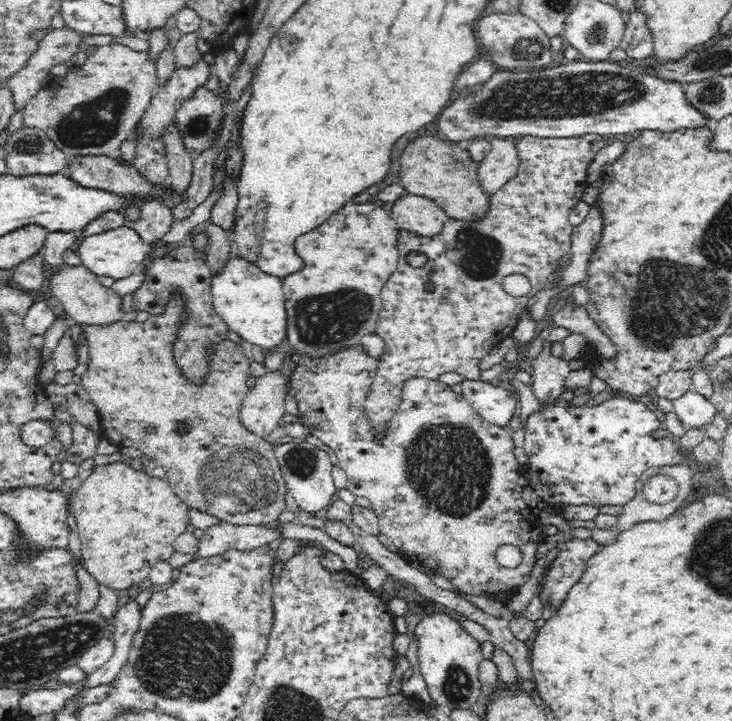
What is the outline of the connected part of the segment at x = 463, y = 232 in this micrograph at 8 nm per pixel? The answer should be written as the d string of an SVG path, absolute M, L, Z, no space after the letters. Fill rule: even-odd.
M581 134L578 137L568 138L544 138L524 135L513 140L517 155L519 156L517 173L508 180L502 188L489 195L487 198L487 207L483 210L482 214L470 220L456 220L450 218L449 222L446 222L444 225L442 232L434 236L421 235L414 231L395 228L397 231L397 248L398 252L400 252L400 264L398 264L398 272L390 278L390 282L386 284L386 288L384 288L384 292L382 292L382 308L380 309L380 316L375 326L375 333L378 334L380 338L384 339L385 348L384 352L377 358L379 366L378 374L375 376L373 385L367 392L364 403L364 412L366 412L368 424L370 424L370 428L372 428L374 434L383 434L388 428L388 422L391 422L395 412L399 409L402 382L405 378L421 376L424 378L436 379L439 374L456 372L456 374L462 376L464 380L480 381L481 368L479 364L482 358L488 356L490 350L492 350L496 344L499 344L510 336L512 329L518 324L519 318L525 312L526 301L540 289L549 286L547 281L548 278L560 267L560 261L568 258L570 255L574 225L570 223L569 215L573 213L573 208L582 201L582 194L584 194L586 182L588 182L588 178L590 178L587 170L589 169L594 155L605 146L602 135ZM411 251L424 253L427 256L428 263L422 267L422 270L416 270L416 268L410 266L406 261L406 255ZM512 274L522 274L522 276L528 278L528 282L530 282L530 292L528 292L528 294L516 298L516 296L512 296L512 294L508 294L508 292L504 290L504 284L502 284L502 282L504 282L506 276L512 276Z

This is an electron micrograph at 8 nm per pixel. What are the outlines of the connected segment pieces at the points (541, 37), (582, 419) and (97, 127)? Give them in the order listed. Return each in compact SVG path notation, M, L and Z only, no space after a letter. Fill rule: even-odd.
M490 13L481 18L477 26L478 36L484 50L491 56L498 67L508 70L521 68L540 69L554 62L550 37L539 27L539 24L522 13Z
M538 354L531 362L531 380L533 391L544 401L550 401L549 406L539 414L530 416L527 421L524 436L524 452L528 457L531 471L526 483L540 496L543 505L555 509L564 506L625 506L632 499L639 497L637 483L645 471L654 467L685 466L690 468L693 475L701 471L695 464L693 456L680 446L678 439L673 437L666 428L659 412L652 412L638 401L616 396L602 402L593 408L572 406L573 404L554 399L566 390L564 381L572 371L568 361L551 354Z
M120 43L96 48L82 66L68 69L66 78L57 78L58 87L40 89L23 104L22 126L42 130L65 156L108 156L116 154L119 144L134 130L157 90L156 68L146 52Z

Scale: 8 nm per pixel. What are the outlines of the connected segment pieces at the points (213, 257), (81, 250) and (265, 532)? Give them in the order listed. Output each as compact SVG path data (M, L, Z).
M207 222L203 228L210 236L210 250L206 252L205 264L210 269L212 277L215 277L221 274L227 262L235 257L231 244L232 238L229 229L225 230L214 222Z
M125 221L121 225L109 228L104 232L87 236L82 242L78 242L75 250L92 272L102 276L110 276L114 279L132 275L134 269L147 253L147 244L142 235L130 223Z
M216 521L203 530L199 540L199 551L195 555L175 551L167 562L174 570L178 570L180 566L200 558L208 558L228 550L252 550L284 539L284 529L278 521L270 525L242 526Z

